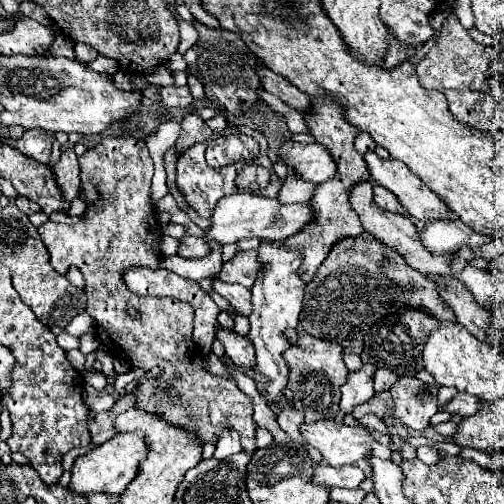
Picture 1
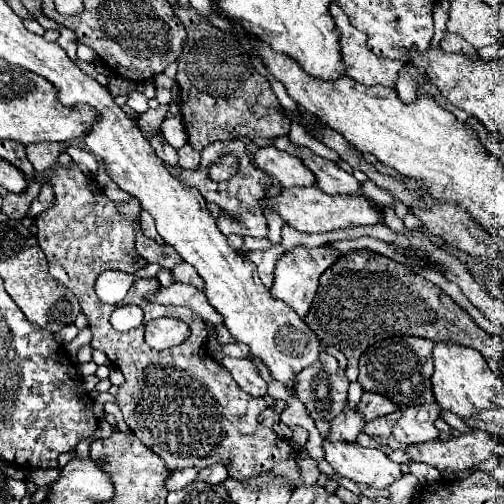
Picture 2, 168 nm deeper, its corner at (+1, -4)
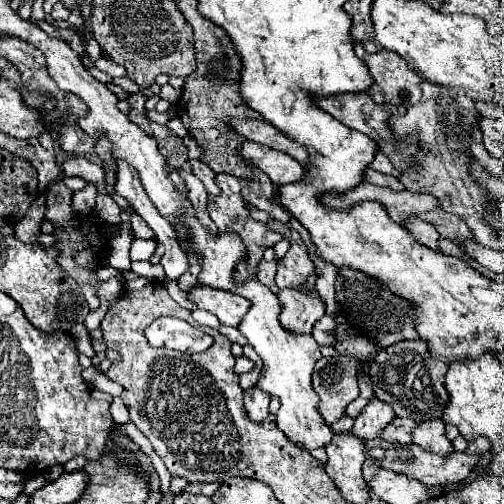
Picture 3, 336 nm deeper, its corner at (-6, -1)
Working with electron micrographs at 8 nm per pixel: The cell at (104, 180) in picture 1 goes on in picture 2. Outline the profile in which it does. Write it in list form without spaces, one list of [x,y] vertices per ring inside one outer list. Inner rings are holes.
[[[56,165],[50,171],[50,183],[54,191],[54,205],[36,217],[36,239],[40,249],[46,253],[52,277],[78,297],[94,333],[92,347],[104,351],[112,365],[124,375],[124,383],[118,387],[116,405],[120,407],[130,431],[146,447],[160,455],[170,471],[186,467],[200,471],[214,463],[222,463],[230,477],[238,481],[258,477],[260,473],[274,473],[290,487],[300,487],[304,481],[290,443],[258,423],[258,415],[266,409],[266,401],[240,391],[226,367],[206,353],[204,345],[208,329],[200,315],[188,307],[166,307],[146,299],[146,295],[156,293],[160,287],[156,277],[136,279],[126,299],[118,305],[142,303],[144,323],[158,317],[178,317],[188,323],[192,335],[180,347],[156,351],[144,343],[144,325],[128,333],[120,333],[110,325],[110,315],[118,305],[100,301],[94,293],[94,283],[106,269],[124,273],[138,271],[130,257],[136,253],[134,225],[140,213],[138,199],[130,199],[126,203],[110,201],[96,181],[86,177],[76,165],[72,165],[72,169]]]

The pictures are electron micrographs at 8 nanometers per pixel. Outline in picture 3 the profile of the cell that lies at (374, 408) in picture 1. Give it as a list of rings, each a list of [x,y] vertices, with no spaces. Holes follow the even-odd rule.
[[[393,418],[389,422],[389,426],[383,428],[381,438],[387,442],[395,442],[395,444],[407,444],[407,442],[411,442],[411,428],[415,424],[417,422],[411,418]]]

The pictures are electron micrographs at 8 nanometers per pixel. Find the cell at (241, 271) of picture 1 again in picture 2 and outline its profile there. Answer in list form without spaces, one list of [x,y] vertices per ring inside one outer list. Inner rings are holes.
[[[270,247],[268,251],[250,251],[248,255],[244,255],[244,259],[252,261],[256,267],[258,267],[258,275],[262,279],[262,283],[270,289],[272,287],[272,281],[274,281],[274,269],[276,269],[276,263],[280,259],[280,255],[284,255],[286,251],[282,247]]]

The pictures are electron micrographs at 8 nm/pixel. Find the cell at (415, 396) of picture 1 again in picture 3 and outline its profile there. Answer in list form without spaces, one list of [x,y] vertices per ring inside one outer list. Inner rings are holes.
[[[441,418],[421,422],[417,428],[411,430],[411,436],[413,436],[413,444],[419,444],[425,450],[431,450],[437,454],[453,452],[453,446],[445,436],[445,426]]]

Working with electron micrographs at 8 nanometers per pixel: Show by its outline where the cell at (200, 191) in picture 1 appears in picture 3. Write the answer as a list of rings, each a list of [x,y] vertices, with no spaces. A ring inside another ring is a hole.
[[[217,174],[215,176],[215,184],[221,188],[221,194],[219,196],[209,196],[207,200],[207,210],[209,210],[209,216],[211,220],[217,224],[217,228],[231,228],[235,232],[239,232],[243,244],[247,246],[247,264],[239,264],[239,280],[247,280],[247,276],[255,276],[255,268],[259,264],[259,260],[263,258],[263,252],[265,248],[273,246],[275,242],[279,242],[283,236],[279,232],[275,232],[269,224],[265,222],[259,222],[251,216],[249,208],[247,208],[247,200],[243,198],[243,188],[249,188],[253,180],[247,180],[247,178],[237,178],[233,174]]]

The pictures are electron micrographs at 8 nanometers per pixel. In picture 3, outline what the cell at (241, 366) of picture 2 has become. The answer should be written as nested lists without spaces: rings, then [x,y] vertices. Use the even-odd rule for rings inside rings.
[[[253,386],[249,390],[243,390],[243,400],[245,400],[245,410],[251,420],[261,422],[269,416],[269,410],[267,410],[269,402],[271,402],[269,394],[265,394]]]

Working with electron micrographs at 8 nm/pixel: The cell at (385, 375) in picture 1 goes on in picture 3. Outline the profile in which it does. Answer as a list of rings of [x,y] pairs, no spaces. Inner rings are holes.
[[[371,398],[369,404],[361,410],[361,414],[355,418],[353,434],[365,440],[373,440],[381,434],[381,430],[395,418],[393,408],[389,408],[379,398]]]

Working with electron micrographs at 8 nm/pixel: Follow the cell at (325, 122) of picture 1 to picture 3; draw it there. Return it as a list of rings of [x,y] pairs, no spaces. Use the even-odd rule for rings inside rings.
[[[311,274],[307,276],[305,290],[283,288],[277,292],[283,304],[283,312],[279,316],[283,328],[291,332],[311,332],[313,324],[325,314],[325,304],[315,290],[315,282],[317,282],[317,274]]]

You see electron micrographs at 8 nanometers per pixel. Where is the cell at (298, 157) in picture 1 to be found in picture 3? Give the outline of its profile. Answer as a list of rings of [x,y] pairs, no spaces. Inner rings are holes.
[[[243,142],[241,156],[245,160],[251,160],[253,166],[261,168],[271,178],[271,182],[279,186],[301,180],[307,174],[307,170],[285,152],[271,150],[269,146],[263,146],[257,142]]]

